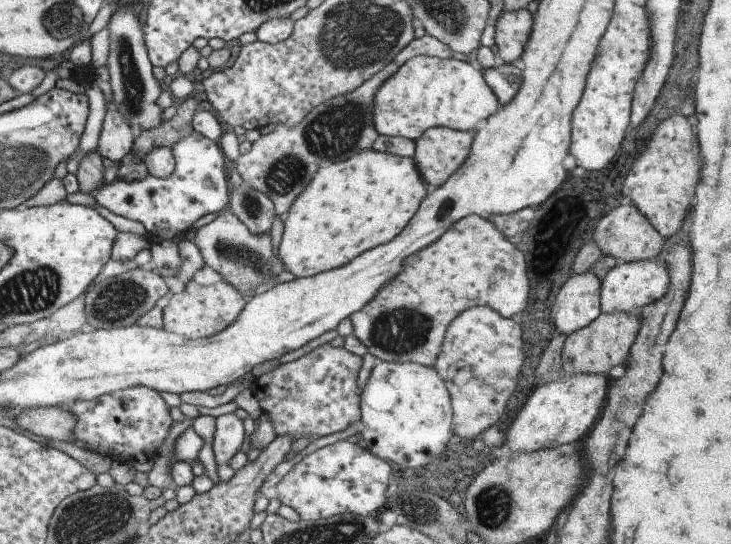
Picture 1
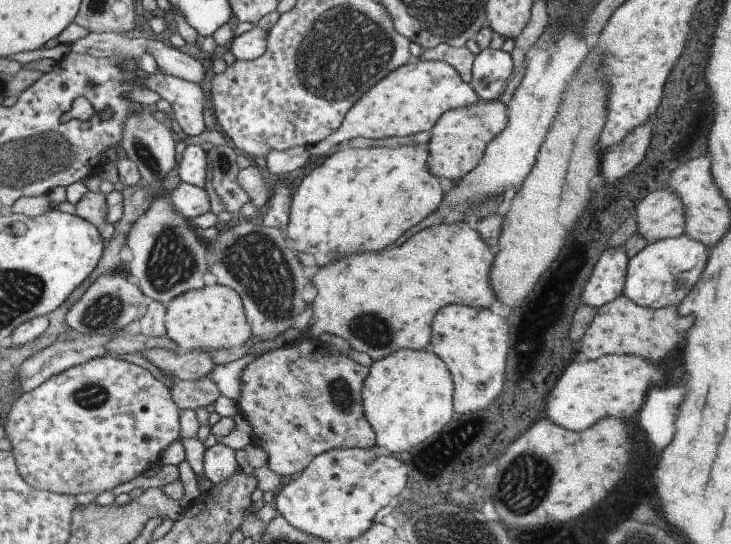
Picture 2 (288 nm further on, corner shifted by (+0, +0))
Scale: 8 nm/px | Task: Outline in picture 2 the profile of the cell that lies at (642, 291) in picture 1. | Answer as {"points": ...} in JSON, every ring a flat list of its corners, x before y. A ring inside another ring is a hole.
{"points":[[683,234,679,238,651,242,629,260,627,280,625,280,621,296,627,296,631,302,645,308,653,308,653,310,677,306,681,298,687,294,687,290,701,276,705,262,707,262,707,250,703,248,701,242,697,242,691,236]]}

